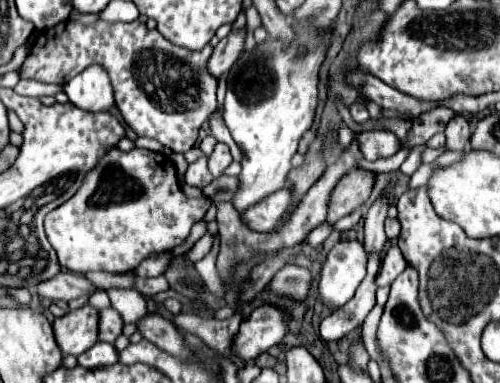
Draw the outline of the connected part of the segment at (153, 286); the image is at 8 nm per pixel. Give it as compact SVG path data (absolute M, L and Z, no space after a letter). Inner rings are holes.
M135 277L135 285L133 289L141 291L143 295L155 295L155 293L161 293L161 291L167 291L169 289L169 283L165 277L157 277L157 279L147 279L143 281L141 277Z

